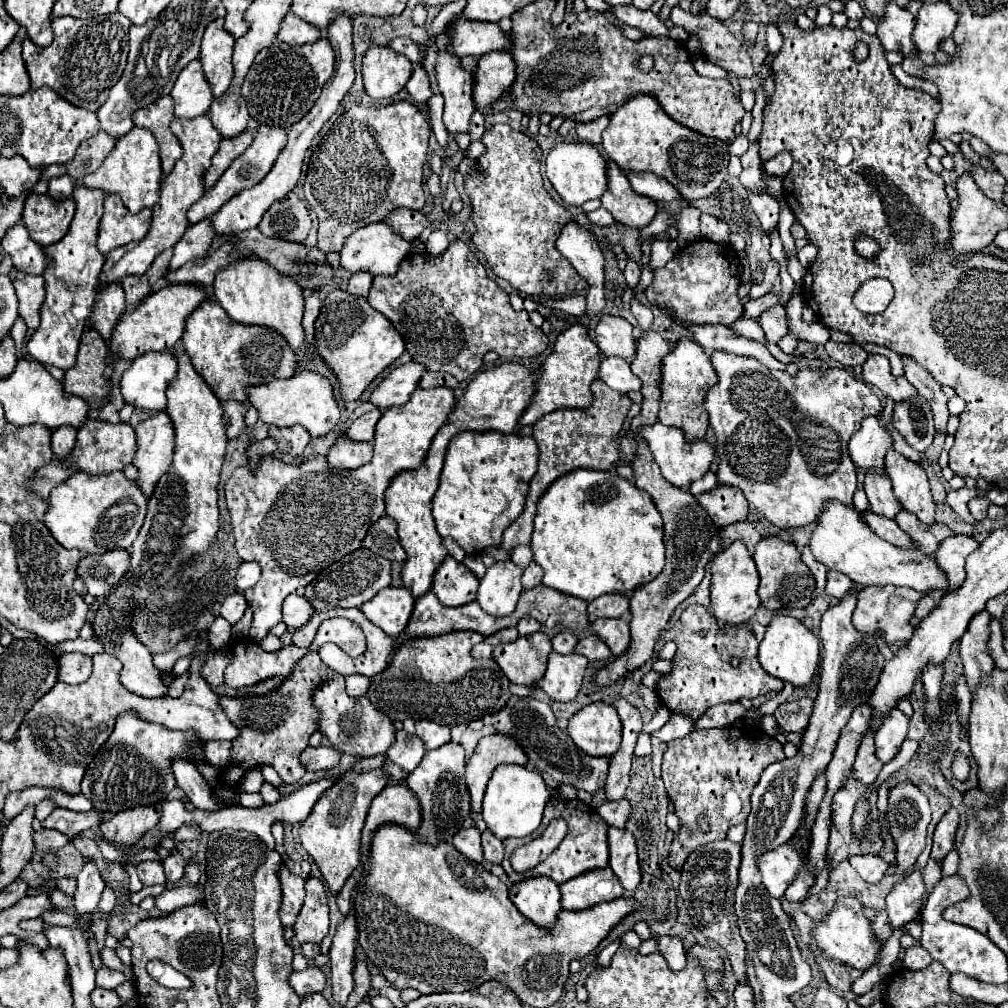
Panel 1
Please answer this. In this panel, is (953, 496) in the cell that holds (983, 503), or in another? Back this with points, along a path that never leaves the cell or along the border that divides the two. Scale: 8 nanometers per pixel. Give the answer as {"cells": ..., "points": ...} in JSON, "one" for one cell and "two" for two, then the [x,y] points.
{"cells":"two","points":[[981,522],[975,520],[973,516],[971,516],[970,510],[968,509],[968,503],[972,499],[975,499],[976,497],[984,497]]}

